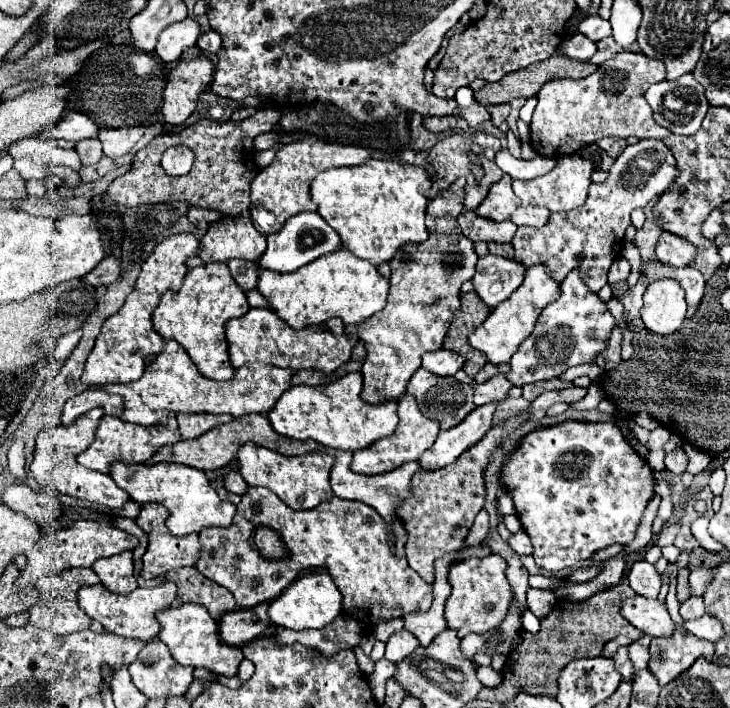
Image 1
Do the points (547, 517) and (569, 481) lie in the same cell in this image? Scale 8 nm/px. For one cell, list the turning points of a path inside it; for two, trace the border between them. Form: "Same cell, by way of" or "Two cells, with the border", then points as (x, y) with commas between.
Same cell, by way of (559, 501)

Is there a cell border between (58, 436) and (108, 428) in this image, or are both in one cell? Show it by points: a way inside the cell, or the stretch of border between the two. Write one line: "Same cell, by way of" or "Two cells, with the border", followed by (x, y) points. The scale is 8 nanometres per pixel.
Two cells, with the border (104, 414), (101, 417), (95, 440), (86, 451), (83, 451), (77, 457), (77, 461), (87, 469), (109, 474)

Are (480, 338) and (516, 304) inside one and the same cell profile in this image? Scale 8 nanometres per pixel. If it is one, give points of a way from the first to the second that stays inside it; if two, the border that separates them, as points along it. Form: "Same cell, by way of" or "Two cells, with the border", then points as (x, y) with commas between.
Same cell, by way of (485, 341)

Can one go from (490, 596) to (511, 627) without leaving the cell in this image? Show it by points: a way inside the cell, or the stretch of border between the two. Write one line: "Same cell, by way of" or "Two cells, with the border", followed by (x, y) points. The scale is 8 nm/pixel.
Two cells, with the border (461, 638), (466, 637), (470, 634), (488, 633), (489, 631), (496, 629), (505, 620), (505, 617), (508, 615), (511, 603), (514, 600)

